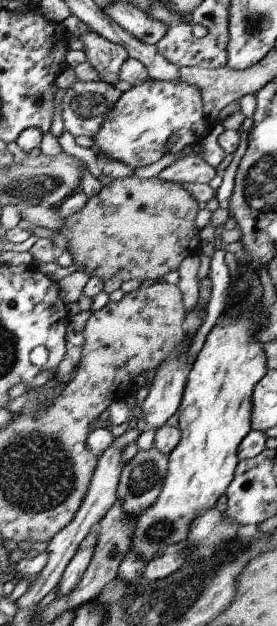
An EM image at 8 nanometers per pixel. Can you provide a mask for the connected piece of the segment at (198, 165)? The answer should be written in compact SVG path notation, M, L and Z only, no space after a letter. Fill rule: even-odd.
M197 154L185 155L163 169L156 177L174 184L209 184L217 171Z

